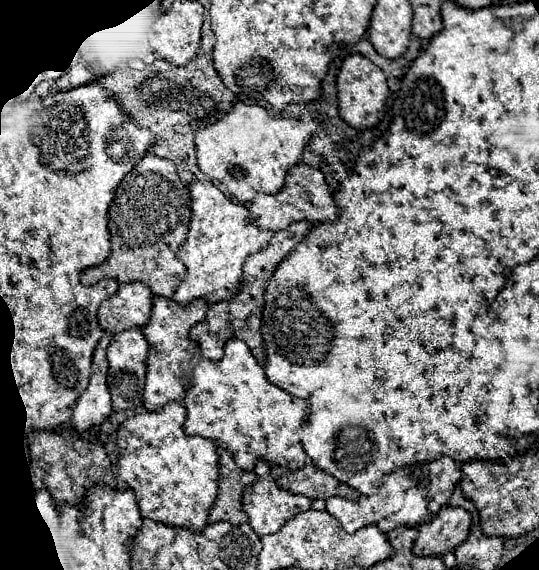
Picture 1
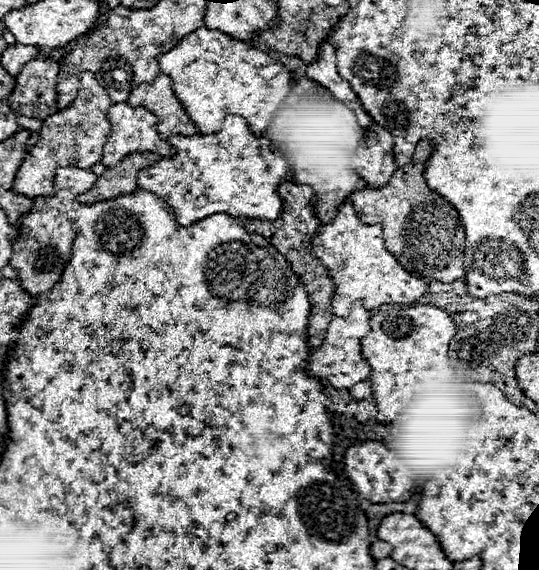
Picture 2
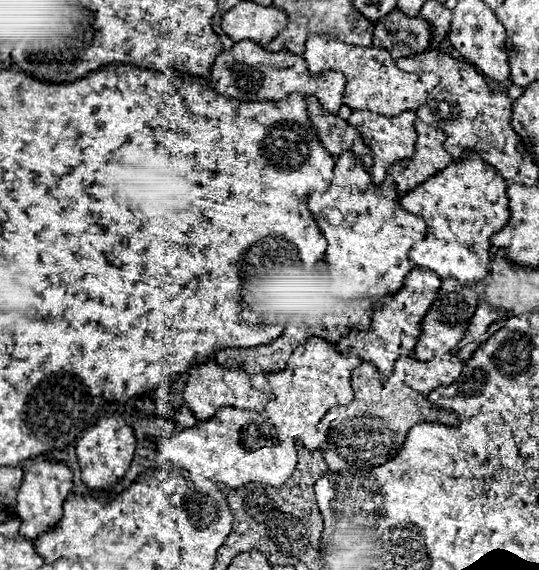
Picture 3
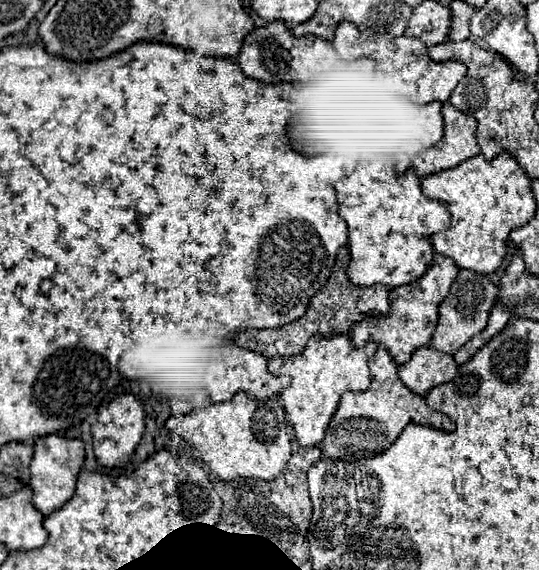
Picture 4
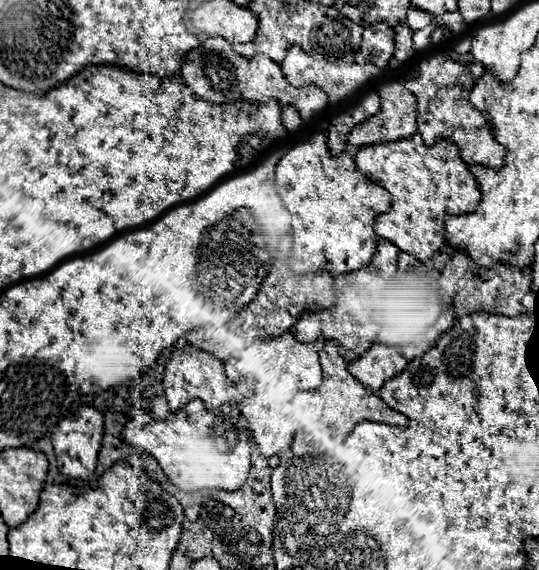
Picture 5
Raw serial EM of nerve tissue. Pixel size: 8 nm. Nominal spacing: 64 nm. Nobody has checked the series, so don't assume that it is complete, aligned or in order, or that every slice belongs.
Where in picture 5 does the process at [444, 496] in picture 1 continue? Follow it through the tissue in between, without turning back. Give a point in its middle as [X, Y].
[214, 73]

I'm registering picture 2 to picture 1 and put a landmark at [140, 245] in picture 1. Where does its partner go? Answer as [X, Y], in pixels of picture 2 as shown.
[407, 206]

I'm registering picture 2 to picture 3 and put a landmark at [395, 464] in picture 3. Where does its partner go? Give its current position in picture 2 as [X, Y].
[464, 213]

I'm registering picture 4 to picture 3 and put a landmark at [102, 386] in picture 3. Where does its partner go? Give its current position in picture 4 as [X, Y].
[119, 357]

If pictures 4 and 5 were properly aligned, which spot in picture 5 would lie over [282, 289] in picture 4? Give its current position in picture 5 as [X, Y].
[227, 276]

